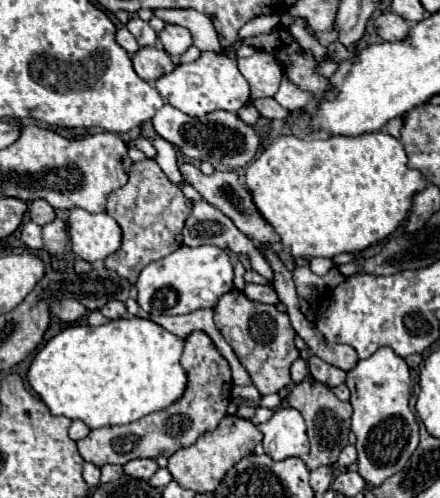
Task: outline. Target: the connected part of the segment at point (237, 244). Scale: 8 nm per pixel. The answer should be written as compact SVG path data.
M197 201L197 203L193 203L193 211L191 211L189 219L185 221L185 229L183 229L183 243L185 243L187 247L215 245L215 247L221 247L221 249L229 249L229 251L233 251L233 253L237 253L237 255L245 255L245 257L249 259L251 267L253 267L257 273L261 273L261 275L267 277L269 281L273 279L273 269L271 269L269 263L263 259L263 255L257 251L255 243L253 243L247 235L239 233L239 229L235 229L235 223L233 223L225 213L221 213L219 209L215 209L213 205L209 205L207 201Z

